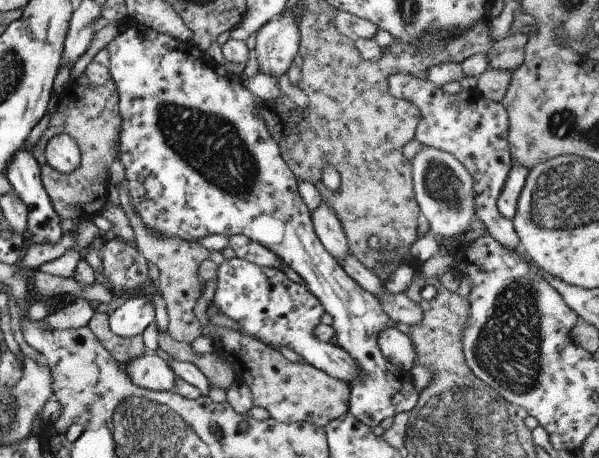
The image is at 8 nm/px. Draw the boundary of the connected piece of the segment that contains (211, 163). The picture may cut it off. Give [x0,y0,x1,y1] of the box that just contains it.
[106,19,418,428]

